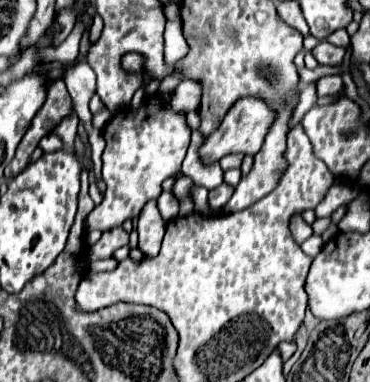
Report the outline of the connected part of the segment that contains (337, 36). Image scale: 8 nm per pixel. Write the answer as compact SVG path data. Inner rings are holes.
M338 29L338 31L334 31L330 37L326 37L326 41L332 43L332 45L338 45L338 47L348 47L350 35L346 33L346 29Z

